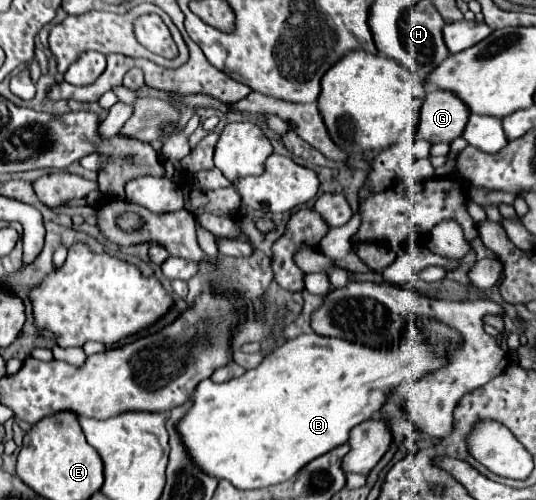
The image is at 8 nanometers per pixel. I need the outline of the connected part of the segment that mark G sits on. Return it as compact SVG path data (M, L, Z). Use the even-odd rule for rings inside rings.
M434 89L426 95L418 135L430 143L452 143L462 135L470 111L450 91Z

